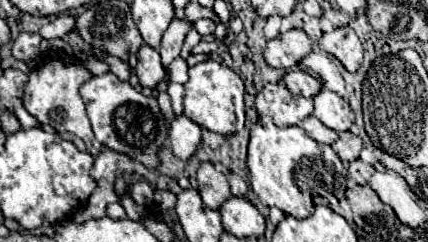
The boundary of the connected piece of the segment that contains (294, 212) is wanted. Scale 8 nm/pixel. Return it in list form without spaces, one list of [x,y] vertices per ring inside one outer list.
[[[260,117],[258,123],[250,129],[248,144],[248,171],[252,177],[252,189],[258,199],[268,207],[278,207],[286,215],[296,219],[306,219],[314,213],[312,193],[304,191],[304,177],[298,171],[304,171],[304,157],[316,157],[320,145],[312,141],[304,129],[286,127],[280,129],[270,117]]]

